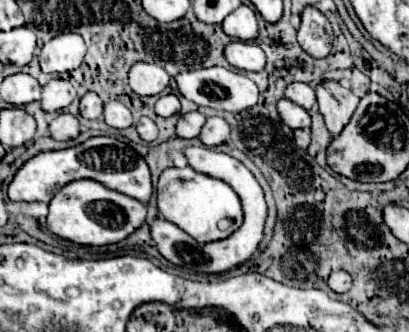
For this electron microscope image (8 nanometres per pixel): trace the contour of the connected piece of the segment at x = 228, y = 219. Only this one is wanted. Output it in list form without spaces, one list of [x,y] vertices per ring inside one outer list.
[[[169,167],[157,183],[157,205],[163,219],[175,223],[199,243],[227,239],[243,223],[243,207],[239,195],[221,179],[197,173],[191,167]]]

